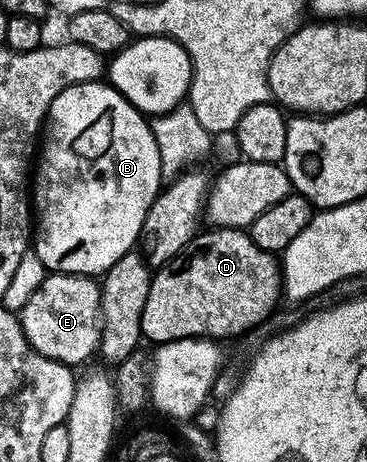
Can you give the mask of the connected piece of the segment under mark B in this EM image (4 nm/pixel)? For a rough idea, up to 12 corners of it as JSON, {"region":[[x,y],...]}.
{"region":[[112,85],[54,100],[34,170],[45,271],[103,276],[166,181]]}

